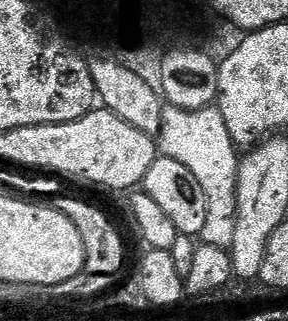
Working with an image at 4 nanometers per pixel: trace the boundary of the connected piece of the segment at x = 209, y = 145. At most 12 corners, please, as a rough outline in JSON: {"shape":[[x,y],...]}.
{"shape":[[215,107],[162,108],[159,153],[203,198],[200,240],[228,249],[239,149]]}

